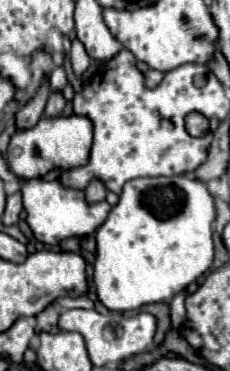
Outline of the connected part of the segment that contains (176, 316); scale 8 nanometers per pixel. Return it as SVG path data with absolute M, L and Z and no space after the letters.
M183 289L171 301L171 325L173 325L173 330L176 331L180 330L183 321L185 321L185 297L187 297L187 291Z

